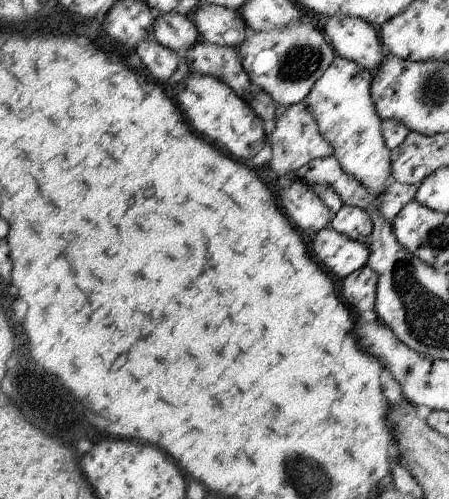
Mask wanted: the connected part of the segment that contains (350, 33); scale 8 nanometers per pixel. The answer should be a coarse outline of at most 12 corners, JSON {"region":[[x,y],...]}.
{"region":[[328,17],[323,31],[344,58],[377,73],[387,53],[359,17]]}

